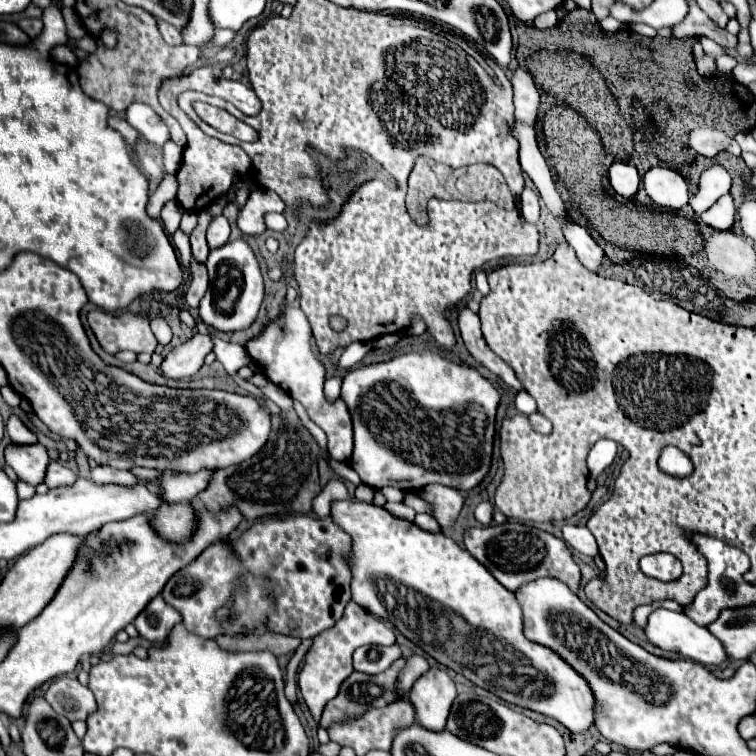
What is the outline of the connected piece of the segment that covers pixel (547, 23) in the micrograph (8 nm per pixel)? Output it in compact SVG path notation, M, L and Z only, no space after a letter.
M546 11L534 19L534 27L554 27L558 23L556 11Z

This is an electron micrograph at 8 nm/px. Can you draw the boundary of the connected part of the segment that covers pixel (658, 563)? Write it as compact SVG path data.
M658 553L658 555L646 555L640 559L640 569L648 573L650 577L656 577L660 581L672 581L678 579L682 573L682 565L676 557L670 553Z

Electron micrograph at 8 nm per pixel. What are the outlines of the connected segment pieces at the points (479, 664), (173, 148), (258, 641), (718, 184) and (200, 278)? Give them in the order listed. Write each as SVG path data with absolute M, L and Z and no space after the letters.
M332 501L332 521L352 537L348 567L352 569L352 601L374 617L390 621L406 639L422 647L430 657L448 669L464 675L474 685L498 695L506 703L542 713L560 721L572 733L584 733L594 725L596 699L576 669L558 653L524 637L522 609L516 595L500 585L492 573L456 545L450 537L426 533L414 523L392 517L386 509L360 501Z
M166 141L166 145L162 147L162 155L164 155L166 171L176 173L180 169L180 161L182 161L182 147L176 145L174 141Z
M266 633L260 637L256 635L254 637L236 637L236 639L220 635L220 637L214 637L214 641L226 651L270 651L276 657L288 655L300 645L300 639L288 637L288 635L276 635L276 633Z
M710 165L700 175L698 191L690 197L690 205L696 215L704 213L708 207L716 203L718 197L728 193L732 187L732 177L722 165Z
M192 261L192 281L184 293L184 301L188 307L198 307L198 303L202 301L204 293L208 289L208 273L206 273L206 265L200 265L196 261Z

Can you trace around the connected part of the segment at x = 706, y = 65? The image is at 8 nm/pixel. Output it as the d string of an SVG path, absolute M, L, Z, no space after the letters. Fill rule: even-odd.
M704 55L702 59L696 59L696 65L698 65L698 73L704 75L704 77L710 77L714 71L716 71L716 65L714 65L714 59Z

